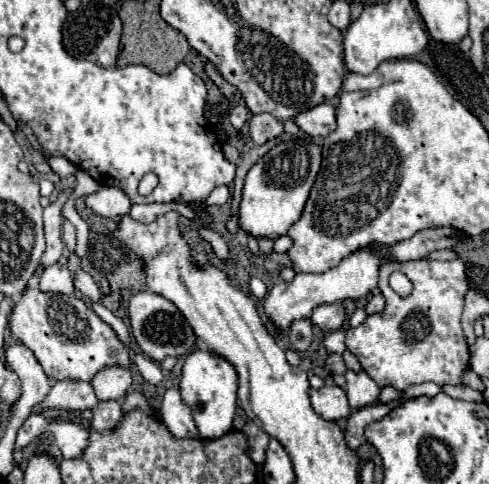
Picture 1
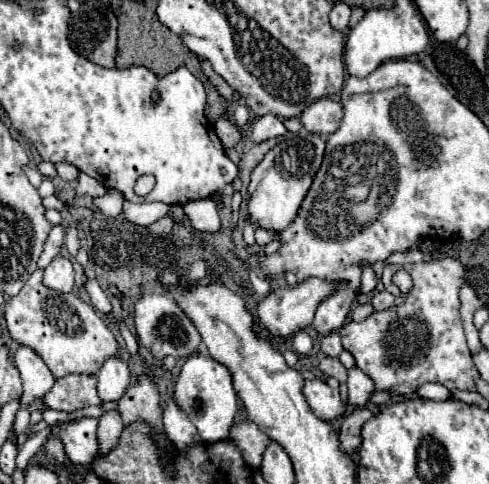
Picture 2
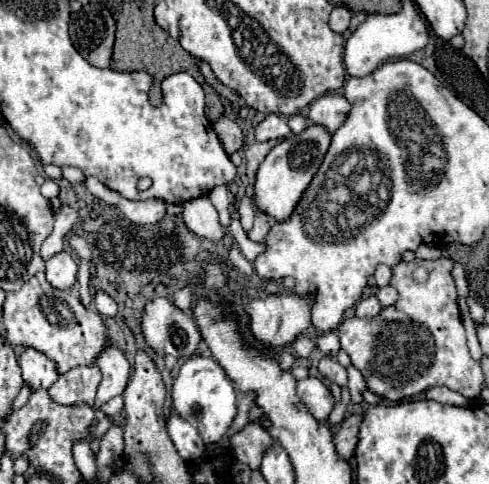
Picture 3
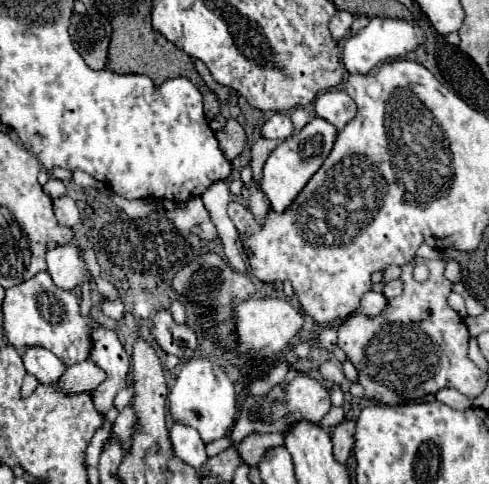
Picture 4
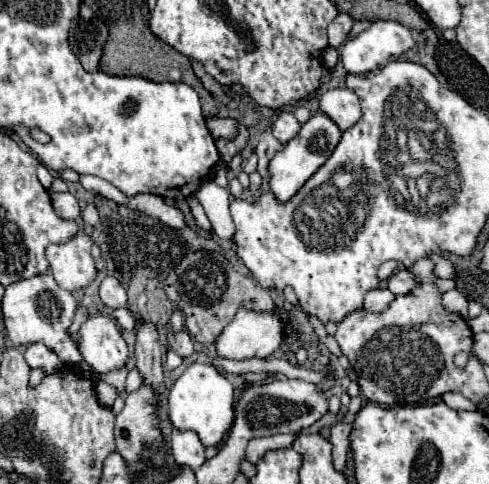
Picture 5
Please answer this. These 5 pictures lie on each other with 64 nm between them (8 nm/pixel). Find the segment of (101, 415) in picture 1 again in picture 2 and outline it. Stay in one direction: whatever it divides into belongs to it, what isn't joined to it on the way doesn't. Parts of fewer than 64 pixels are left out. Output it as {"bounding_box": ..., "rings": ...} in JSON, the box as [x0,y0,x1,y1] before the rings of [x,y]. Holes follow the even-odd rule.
{"bounding_box":[98,410,124,456],"rings":[[[118,410],[100,416],[100,426],[98,426],[98,454],[100,456],[110,454],[110,450],[118,446],[122,430],[124,430],[124,424]]]}

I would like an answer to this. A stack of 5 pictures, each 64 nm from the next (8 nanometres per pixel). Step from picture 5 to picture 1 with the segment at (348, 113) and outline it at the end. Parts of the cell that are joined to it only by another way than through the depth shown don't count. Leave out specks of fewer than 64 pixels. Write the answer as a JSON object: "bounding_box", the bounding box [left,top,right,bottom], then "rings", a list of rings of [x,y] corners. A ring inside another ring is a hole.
{"bounding_box":[296,102,336,138],"rings":[[[322,102],[300,116],[296,116],[296,124],[312,138],[324,138],[332,130],[336,130],[336,108],[330,102]]]}

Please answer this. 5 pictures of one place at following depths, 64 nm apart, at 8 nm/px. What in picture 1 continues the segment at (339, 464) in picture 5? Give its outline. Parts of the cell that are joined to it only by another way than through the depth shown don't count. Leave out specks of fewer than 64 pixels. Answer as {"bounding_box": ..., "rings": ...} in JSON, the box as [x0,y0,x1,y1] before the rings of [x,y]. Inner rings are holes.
{"bounding_box":[344,404,390,450],"rings":[[[372,404],[372,406],[366,406],[366,408],[354,410],[350,414],[348,422],[346,422],[346,428],[344,428],[344,438],[346,438],[348,448],[356,450],[358,446],[362,446],[366,442],[364,428],[370,422],[376,422],[376,420],[384,418],[388,412],[390,412],[388,404]]]}

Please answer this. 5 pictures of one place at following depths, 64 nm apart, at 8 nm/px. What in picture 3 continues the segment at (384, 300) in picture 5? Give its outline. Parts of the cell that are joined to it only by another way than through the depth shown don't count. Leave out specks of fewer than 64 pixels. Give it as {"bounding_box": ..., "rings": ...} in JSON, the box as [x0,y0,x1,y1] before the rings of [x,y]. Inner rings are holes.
{"bounding_box":[356,294,382,318],"rings":[[[376,294],[366,296],[364,300],[360,300],[360,304],[356,306],[356,316],[358,318],[366,318],[366,316],[376,316],[382,310],[380,300],[376,298]]]}

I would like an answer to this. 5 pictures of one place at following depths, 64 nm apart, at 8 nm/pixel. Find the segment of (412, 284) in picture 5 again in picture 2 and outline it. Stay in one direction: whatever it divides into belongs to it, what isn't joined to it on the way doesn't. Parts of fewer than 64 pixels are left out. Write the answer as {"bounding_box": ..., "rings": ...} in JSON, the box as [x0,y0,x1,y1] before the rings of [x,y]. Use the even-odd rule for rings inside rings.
{"bounding_box":[372,290,400,310],"rings":[[[382,290],[382,292],[376,292],[376,296],[372,298],[372,304],[374,304],[374,310],[386,310],[394,304],[400,304],[400,300],[396,296],[392,296],[388,290]]]}

